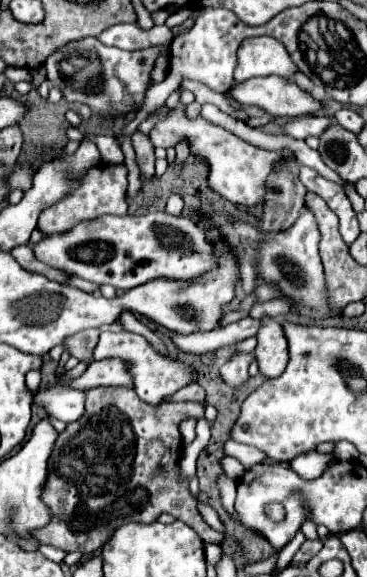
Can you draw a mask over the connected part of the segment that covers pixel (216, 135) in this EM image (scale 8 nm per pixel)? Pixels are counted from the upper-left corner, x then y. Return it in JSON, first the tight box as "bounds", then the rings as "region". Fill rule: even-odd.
{"bounds":[151,100,283,206],"region":[[[165,100],[163,106],[169,112],[167,112],[165,120],[157,122],[151,130],[153,146],[175,148],[181,140],[187,140],[190,144],[191,154],[207,160],[207,166],[209,166],[207,184],[211,186],[211,190],[215,194],[219,194],[223,200],[229,200],[229,202],[241,204],[241,206],[263,204],[267,174],[271,174],[271,170],[275,170],[275,162],[279,162],[283,158],[281,152],[253,146],[253,144],[245,142],[243,138],[231,134],[229,130],[211,124],[203,116],[189,118],[185,112],[187,106],[181,100]]]}

